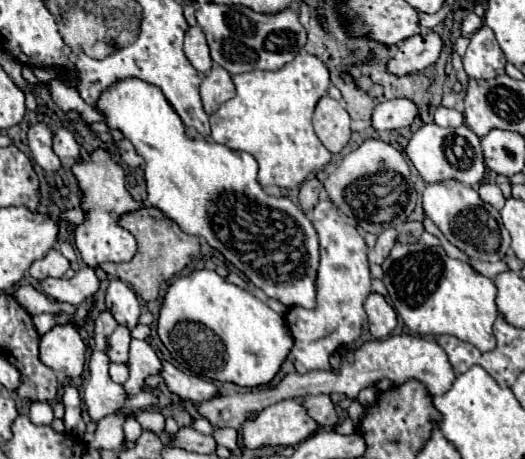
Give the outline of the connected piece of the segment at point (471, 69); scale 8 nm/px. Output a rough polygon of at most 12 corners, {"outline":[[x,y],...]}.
{"outline":[[486,25],[470,37],[462,61],[470,79],[504,73],[502,55]]}

